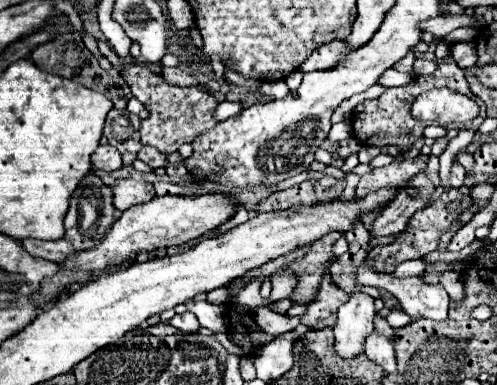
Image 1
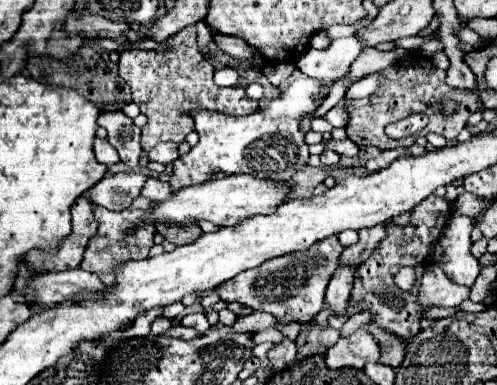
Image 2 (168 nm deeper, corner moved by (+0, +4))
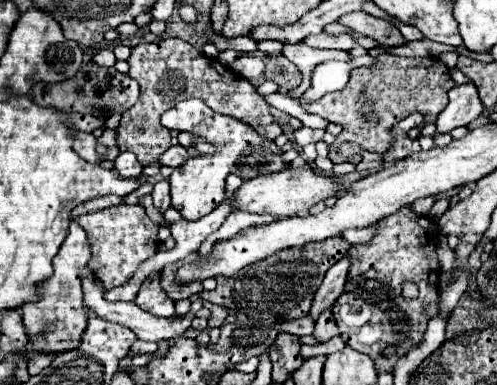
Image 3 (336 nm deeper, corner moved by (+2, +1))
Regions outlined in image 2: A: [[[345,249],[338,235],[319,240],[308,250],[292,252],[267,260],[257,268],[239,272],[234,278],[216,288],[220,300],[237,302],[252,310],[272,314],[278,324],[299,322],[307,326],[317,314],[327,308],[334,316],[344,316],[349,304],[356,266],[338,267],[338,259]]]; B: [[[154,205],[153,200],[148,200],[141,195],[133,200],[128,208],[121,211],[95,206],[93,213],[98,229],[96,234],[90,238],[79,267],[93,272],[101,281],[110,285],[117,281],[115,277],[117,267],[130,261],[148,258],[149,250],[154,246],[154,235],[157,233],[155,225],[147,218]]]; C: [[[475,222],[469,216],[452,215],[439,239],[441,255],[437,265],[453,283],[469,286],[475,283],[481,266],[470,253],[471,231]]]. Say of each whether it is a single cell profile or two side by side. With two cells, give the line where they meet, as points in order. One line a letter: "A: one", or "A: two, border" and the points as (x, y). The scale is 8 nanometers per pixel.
A: two, border (339, 267), (333, 272), (325, 287), (325, 307)
B: one
C: one

